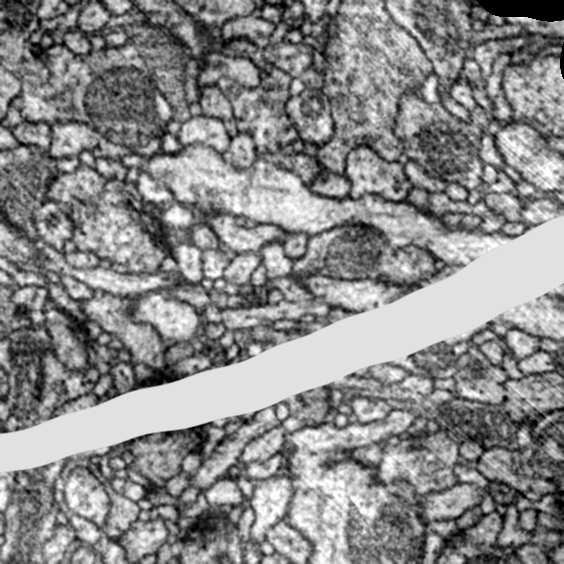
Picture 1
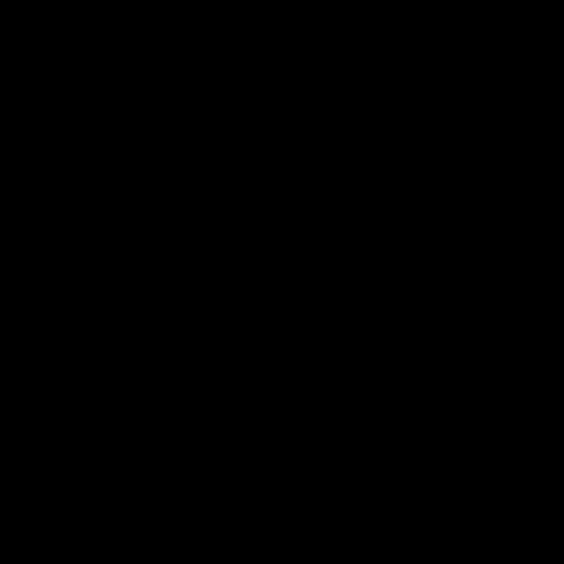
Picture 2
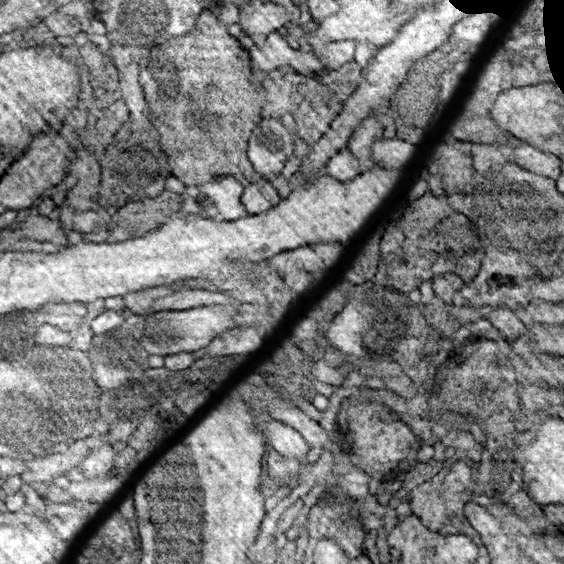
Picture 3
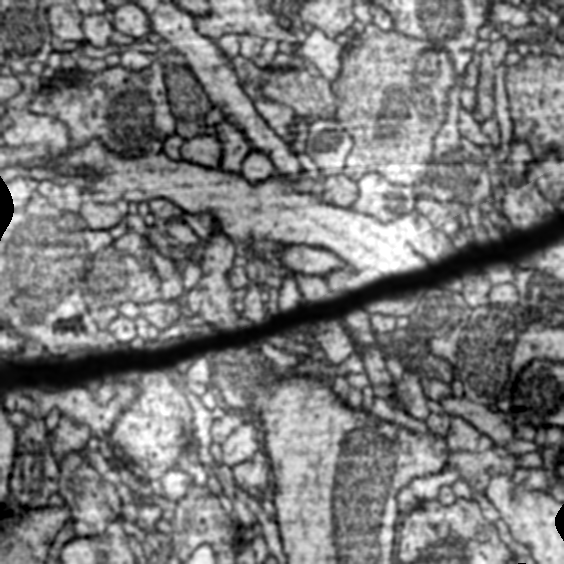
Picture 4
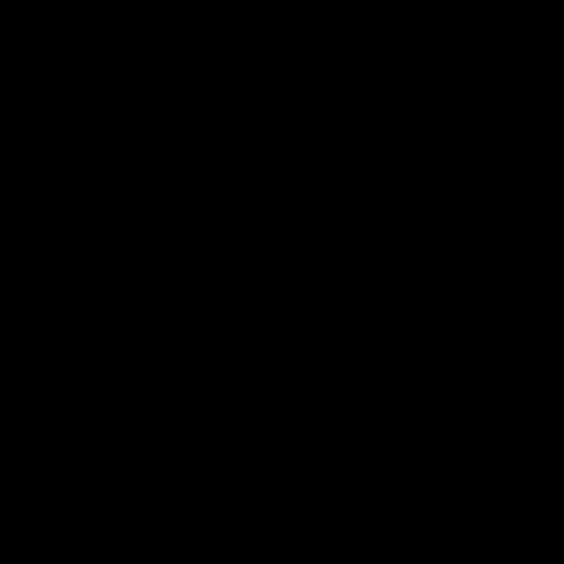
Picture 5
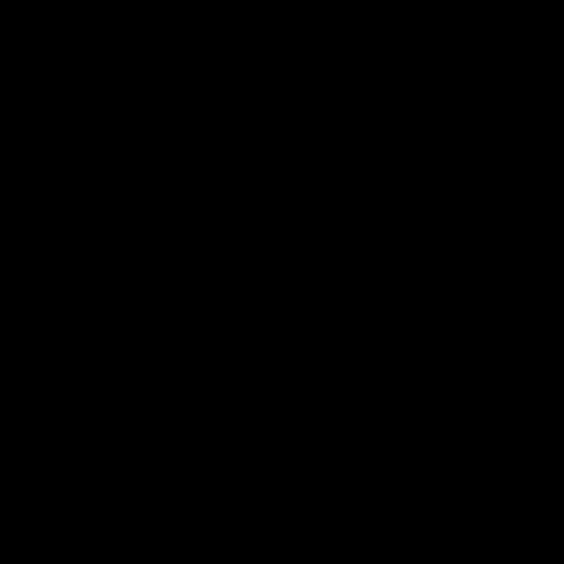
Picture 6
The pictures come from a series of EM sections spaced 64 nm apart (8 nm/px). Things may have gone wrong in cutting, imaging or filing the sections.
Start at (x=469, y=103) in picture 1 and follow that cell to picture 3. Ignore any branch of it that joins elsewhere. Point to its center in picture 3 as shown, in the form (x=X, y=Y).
(x=118, y=114)

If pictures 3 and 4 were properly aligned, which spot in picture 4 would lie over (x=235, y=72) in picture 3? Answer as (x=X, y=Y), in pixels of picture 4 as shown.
(x=357, y=71)

